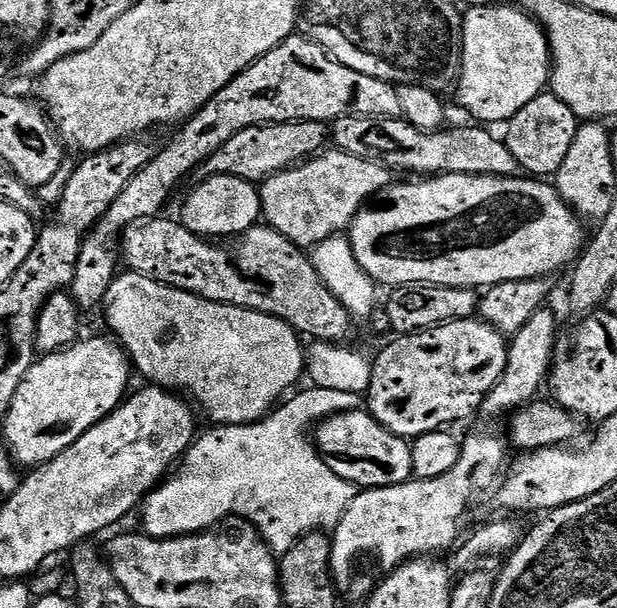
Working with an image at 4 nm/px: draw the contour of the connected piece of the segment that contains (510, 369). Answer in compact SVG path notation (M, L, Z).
M543 306L531 318L527 318L525 325L518 332L512 333L509 346L507 366L495 382L495 386L487 394L487 398L481 404L481 412L505 412L512 414L517 409L530 404L538 399L541 383L546 383L551 372L551 365L555 359L557 344L557 320L548 312L548 307Z

